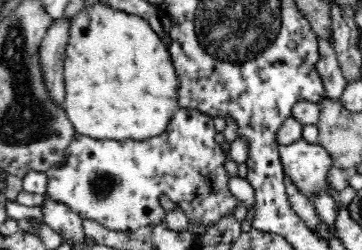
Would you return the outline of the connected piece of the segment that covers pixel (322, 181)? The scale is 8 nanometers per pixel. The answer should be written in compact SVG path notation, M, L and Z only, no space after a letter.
M300 136L288 145L282 144L278 153L285 176L290 176L294 185L310 199L313 200L313 195L322 189L331 196L335 194L327 184L327 173L333 163L320 144L310 143Z

